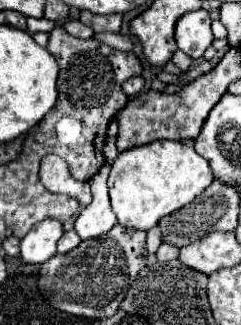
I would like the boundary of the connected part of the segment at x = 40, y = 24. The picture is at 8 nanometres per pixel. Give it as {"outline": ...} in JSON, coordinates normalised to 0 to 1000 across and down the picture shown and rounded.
{"outline":[[[116,55],[116,92],[141,98],[207,98],[224,86],[216,68],[199,68],[191,55]]]}

